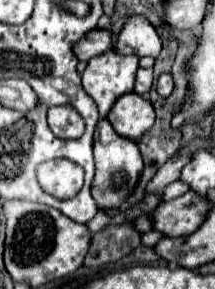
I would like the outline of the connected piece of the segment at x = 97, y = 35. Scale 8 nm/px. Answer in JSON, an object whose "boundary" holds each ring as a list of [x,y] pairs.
{"boundary":[[[95,28],[95,30],[91,30],[91,32],[87,32],[75,46],[73,46],[73,52],[75,52],[75,56],[79,58],[79,60],[89,60],[89,58],[93,58],[93,56],[99,56],[99,54],[103,54],[107,48],[111,48],[111,32],[109,30],[99,30],[99,28]]]}

